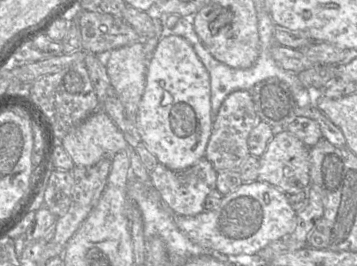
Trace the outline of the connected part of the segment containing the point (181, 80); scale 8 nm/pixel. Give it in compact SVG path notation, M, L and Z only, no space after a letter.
M170 34L161 38L148 60L145 89L139 102L137 138L171 170L183 170L205 156L212 131L210 77L192 45Z

